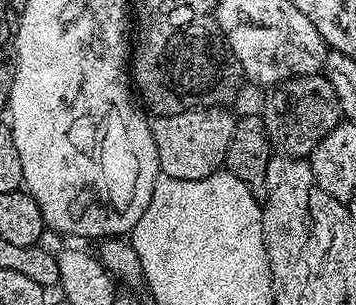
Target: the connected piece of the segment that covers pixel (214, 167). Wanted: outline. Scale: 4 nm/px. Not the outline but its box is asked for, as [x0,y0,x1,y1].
[151,107,237,180]

